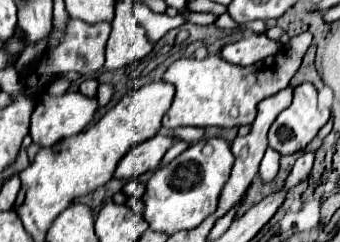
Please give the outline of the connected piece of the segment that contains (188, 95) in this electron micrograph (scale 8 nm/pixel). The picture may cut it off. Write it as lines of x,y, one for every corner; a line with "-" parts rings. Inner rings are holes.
275,26
267,31
273,40
282,40
285,51
281,55
269,56
255,65
233,65
221,55
209,55
205,59
181,57
177,59
163,75
165,81
175,85
175,99
171,109
163,117
165,129
175,129
183,125
193,127
233,127
233,125
251,125
257,113
257,103
265,97
275,95
285,89
301,65
301,59
311,45
311,33
289,37
281,28

